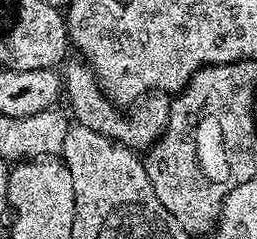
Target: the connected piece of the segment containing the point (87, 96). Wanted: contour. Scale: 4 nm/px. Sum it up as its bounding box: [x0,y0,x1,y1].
[61,59,172,150]

